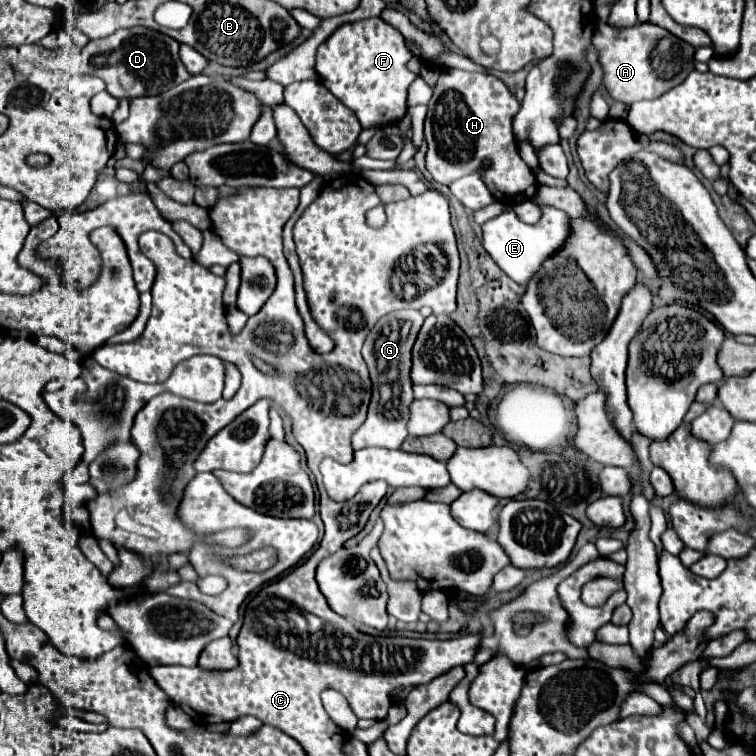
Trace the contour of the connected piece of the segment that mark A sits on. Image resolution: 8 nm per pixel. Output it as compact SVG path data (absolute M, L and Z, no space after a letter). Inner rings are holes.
M600 23L592 43L600 53L600 63L604 67L604 85L608 95L614 101L620 101L626 105L664 95L672 87L680 85L694 69L696 47L692 47L690 43L684 43L682 39L674 37L666 29L652 23L642 23L636 27L628 27L624 31L610 27L606 23Z

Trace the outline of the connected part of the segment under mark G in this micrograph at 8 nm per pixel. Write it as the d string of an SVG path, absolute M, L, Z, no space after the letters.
M402 309L384 315L368 333L364 341L364 361L370 369L372 379L372 403L368 409L368 419L364 425L354 433L352 447L386 447L386 449L400 449L404 439L408 437L408 405L414 401L412 395L412 343L424 323L420 311Z

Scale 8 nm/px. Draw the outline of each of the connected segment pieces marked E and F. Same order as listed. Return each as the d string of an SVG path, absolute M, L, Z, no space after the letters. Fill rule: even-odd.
M550 205L540 207L542 217L536 225L522 223L512 209L502 215L486 221L482 225L482 245L490 253L490 257L498 263L498 267L516 283L528 285L528 279L542 267L542 261L554 255L564 241L568 239L568 215L552 209Z
M380 17L364 19L360 23L348 23L334 31L334 35L318 47L316 71L320 81L350 107L364 129L396 125L406 115L406 91L416 79L406 69L412 53L408 51L404 37Z

